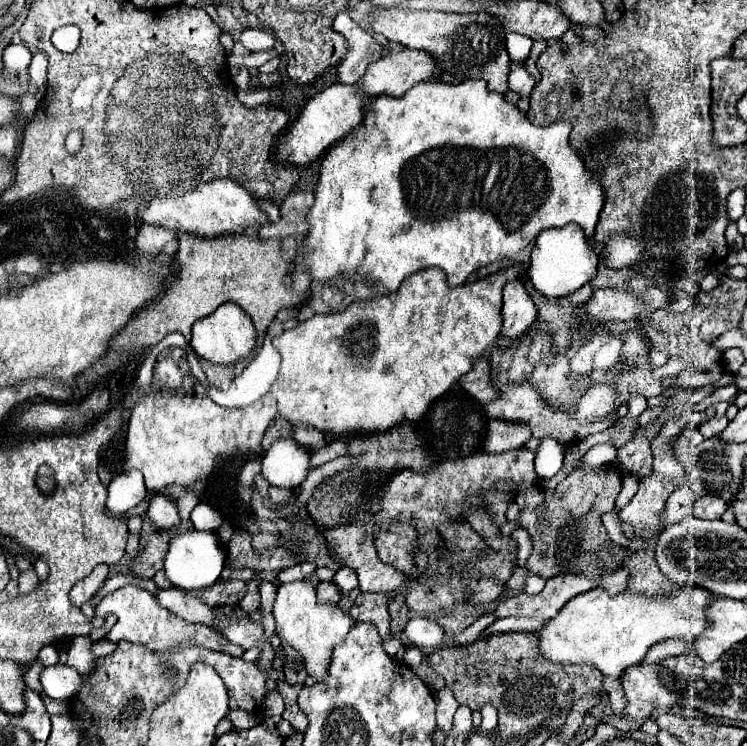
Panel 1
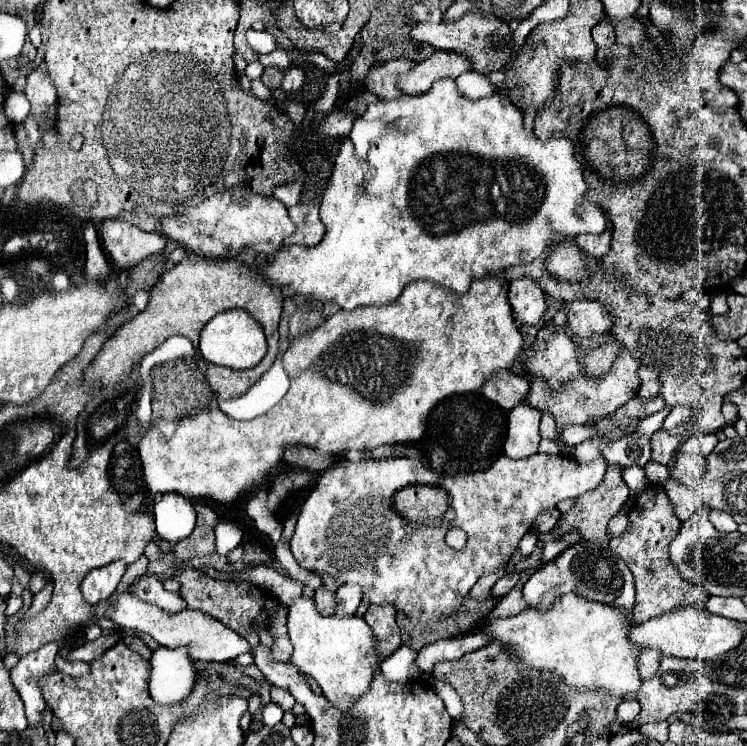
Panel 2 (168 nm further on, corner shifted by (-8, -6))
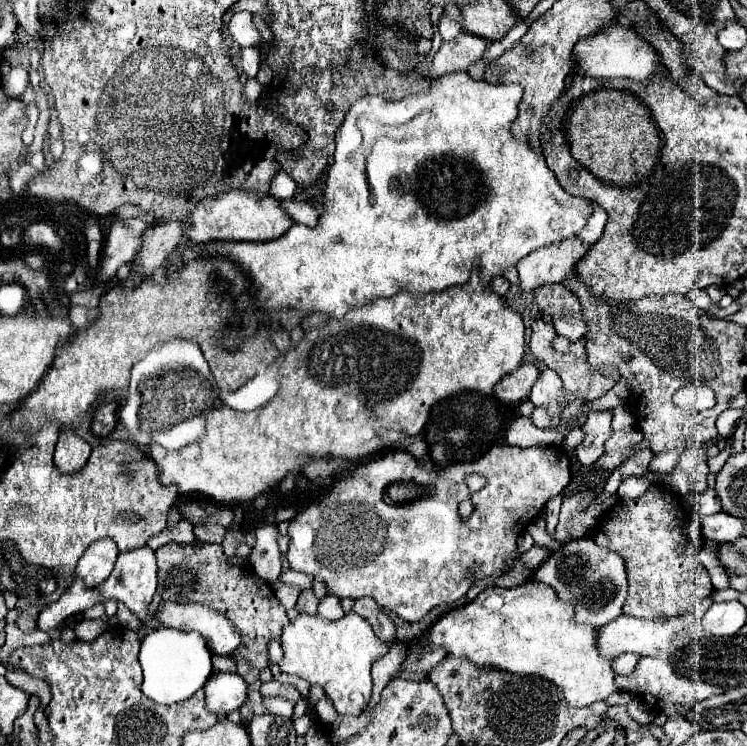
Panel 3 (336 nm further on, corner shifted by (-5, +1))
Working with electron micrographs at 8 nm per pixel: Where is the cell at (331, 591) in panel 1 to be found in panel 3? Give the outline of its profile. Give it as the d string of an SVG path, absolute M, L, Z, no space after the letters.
M303 590L299 600L297 600L297 610L299 612L307 612L307 614L315 614L319 606L319 598L313 594L313 590Z

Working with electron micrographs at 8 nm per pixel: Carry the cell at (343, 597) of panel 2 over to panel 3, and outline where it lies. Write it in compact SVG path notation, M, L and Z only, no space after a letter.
M329 594L329 596L325 596L325 598L321 600L317 614L319 614L321 618L327 618L327 620L339 620L345 612L343 612L343 608L341 608L341 604L339 604L339 598Z

